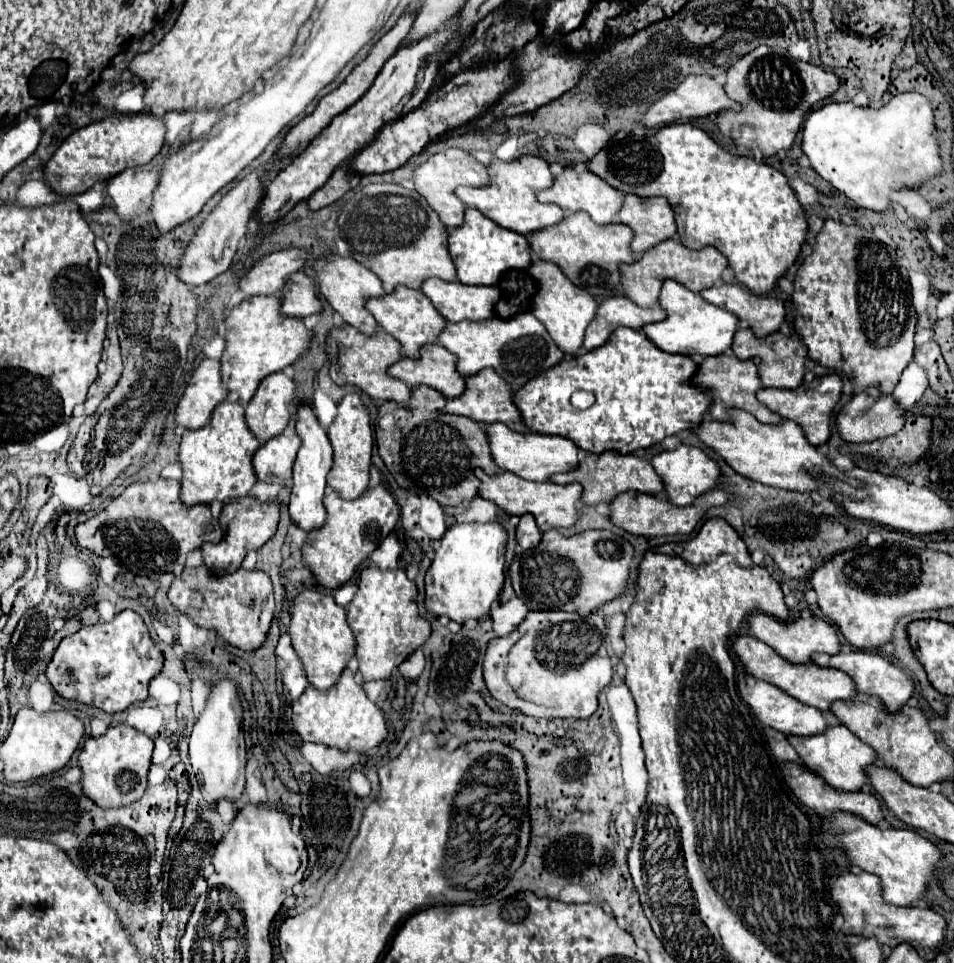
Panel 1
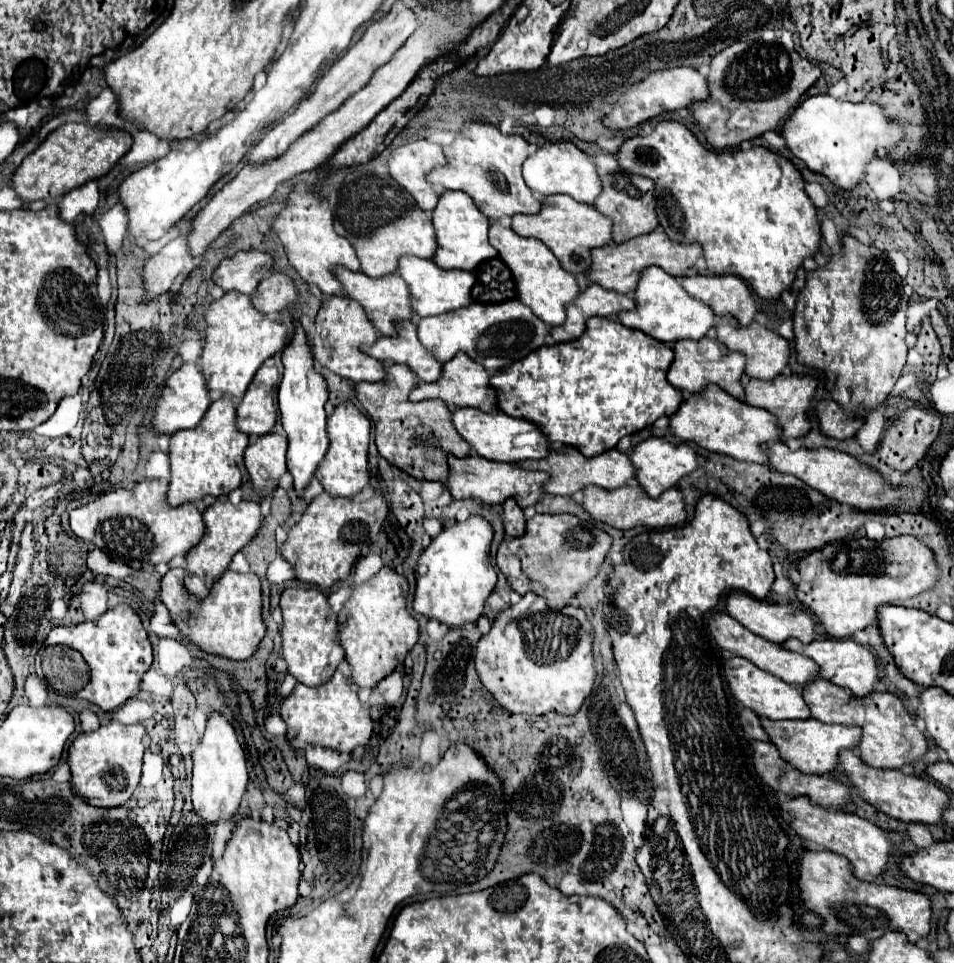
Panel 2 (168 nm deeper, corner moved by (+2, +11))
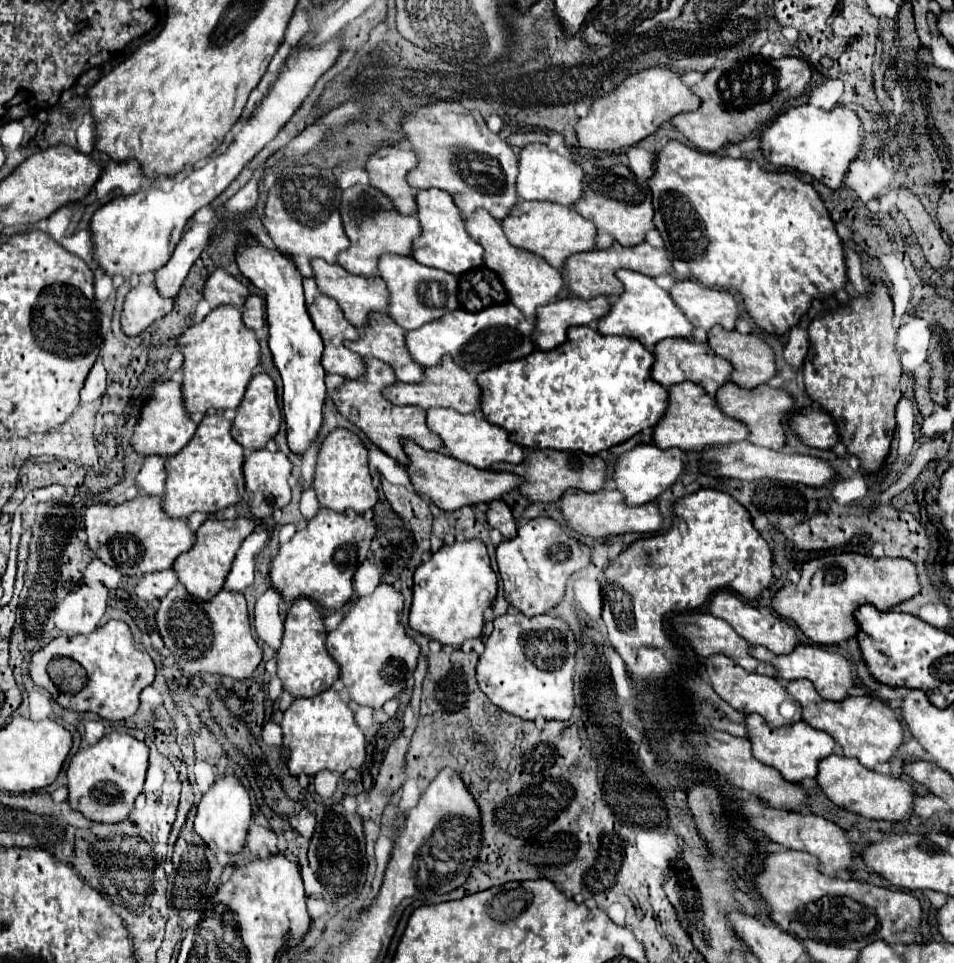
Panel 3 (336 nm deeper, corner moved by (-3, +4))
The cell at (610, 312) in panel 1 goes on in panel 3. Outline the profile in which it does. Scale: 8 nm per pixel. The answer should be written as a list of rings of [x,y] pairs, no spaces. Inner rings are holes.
[[[603,296],[589,300],[561,298],[547,306],[539,306],[531,340],[539,350],[551,350],[565,342],[565,332],[569,326],[591,326],[607,314],[607,308],[609,300]]]

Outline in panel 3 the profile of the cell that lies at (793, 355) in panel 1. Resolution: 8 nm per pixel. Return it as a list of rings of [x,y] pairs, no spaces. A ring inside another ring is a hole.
[[[713,326],[707,332],[707,344],[713,348],[715,354],[731,362],[733,372],[729,380],[741,388],[755,388],[759,384],[765,384],[769,378],[775,376],[775,354],[773,350],[755,334],[739,334],[739,332],[729,332],[723,330],[721,326]]]

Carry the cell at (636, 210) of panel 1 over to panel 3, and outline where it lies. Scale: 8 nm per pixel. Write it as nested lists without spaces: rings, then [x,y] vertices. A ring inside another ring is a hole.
[[[623,166],[601,168],[595,176],[587,178],[583,196],[573,204],[573,208],[587,220],[597,226],[595,248],[603,250],[611,246],[611,242],[619,242],[621,246],[635,246],[645,240],[645,232],[653,230],[653,206],[651,206],[651,190],[645,182],[635,178],[635,174]]]

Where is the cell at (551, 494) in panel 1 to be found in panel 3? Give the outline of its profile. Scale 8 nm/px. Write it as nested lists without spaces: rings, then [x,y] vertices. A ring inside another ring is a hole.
[[[403,440],[403,450],[409,458],[409,464],[405,466],[405,470],[407,470],[407,476],[409,476],[415,492],[433,500],[433,504],[441,510],[459,510],[463,506],[499,500],[505,492],[517,490],[517,486],[521,482],[519,476],[509,474],[509,472],[479,470],[479,468],[463,464],[447,454],[441,454],[435,450],[423,450],[413,440]]]

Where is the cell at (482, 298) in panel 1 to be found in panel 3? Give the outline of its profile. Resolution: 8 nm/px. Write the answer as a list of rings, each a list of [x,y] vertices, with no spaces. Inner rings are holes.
[[[383,254],[377,262],[377,270],[379,276],[387,282],[389,290],[387,316],[393,322],[397,322],[403,330],[415,330],[427,322],[441,318],[451,310],[457,310],[459,306],[455,298],[455,286],[459,286],[459,280],[449,272],[423,266],[415,262],[415,258],[411,256],[397,256],[397,254]]]

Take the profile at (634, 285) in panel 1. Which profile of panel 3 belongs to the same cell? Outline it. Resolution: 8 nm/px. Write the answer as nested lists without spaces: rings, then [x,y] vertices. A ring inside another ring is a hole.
[[[615,242],[611,248],[607,250],[591,250],[591,252],[583,252],[583,254],[573,254],[571,258],[567,258],[565,266],[563,266],[563,282],[569,288],[569,292],[575,298],[591,298],[591,296],[607,296],[607,298],[617,298],[619,294],[623,294],[623,284],[615,278],[615,270],[625,268],[625,270],[633,270],[639,274],[647,274],[647,276],[663,276],[671,272],[671,262],[665,250],[657,250],[651,248],[647,242],[641,242],[637,246],[621,246],[619,242]]]

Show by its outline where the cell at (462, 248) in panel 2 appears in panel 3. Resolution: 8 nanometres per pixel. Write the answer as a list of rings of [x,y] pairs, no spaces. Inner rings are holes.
[[[435,188],[419,190],[415,194],[415,202],[417,202],[417,214],[415,216],[419,218],[421,234],[419,234],[419,238],[413,240],[411,256],[417,262],[431,266],[431,268],[445,270],[449,274],[457,274],[457,276],[467,272],[467,270],[473,270],[475,266],[481,266],[483,248],[477,242],[473,242],[469,238],[469,234],[465,232],[461,212],[447,192],[441,192]]]

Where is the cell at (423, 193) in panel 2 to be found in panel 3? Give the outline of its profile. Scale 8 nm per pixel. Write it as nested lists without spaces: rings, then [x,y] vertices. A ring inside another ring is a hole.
[[[381,148],[369,156],[365,170],[369,184],[383,192],[399,214],[415,214],[415,192],[407,186],[407,170],[415,166],[415,156],[405,148]]]

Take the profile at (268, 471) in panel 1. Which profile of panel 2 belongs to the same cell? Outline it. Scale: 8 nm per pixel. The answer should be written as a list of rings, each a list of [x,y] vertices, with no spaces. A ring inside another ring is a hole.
[[[266,433],[254,437],[244,451],[244,463],[258,493],[276,489],[278,479],[286,473],[288,439],[280,433]]]

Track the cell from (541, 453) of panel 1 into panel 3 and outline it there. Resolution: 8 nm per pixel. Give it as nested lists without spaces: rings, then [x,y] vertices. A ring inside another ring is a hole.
[[[431,408],[425,414],[427,414],[427,428],[441,438],[445,452],[453,458],[459,458],[465,464],[477,468],[489,468],[495,462],[521,464],[525,460],[525,448],[511,442],[503,428],[489,424],[479,414],[459,414],[451,408]]]

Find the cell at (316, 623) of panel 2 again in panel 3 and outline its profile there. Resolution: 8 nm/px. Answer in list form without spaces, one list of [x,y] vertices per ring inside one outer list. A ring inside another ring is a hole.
[[[307,598],[295,600],[285,618],[283,644],[277,650],[277,676],[283,684],[283,690],[289,692],[291,696],[311,698],[321,690],[331,688],[331,684],[339,678],[337,662],[325,650],[325,638],[327,638],[327,630],[323,626],[317,608]]]

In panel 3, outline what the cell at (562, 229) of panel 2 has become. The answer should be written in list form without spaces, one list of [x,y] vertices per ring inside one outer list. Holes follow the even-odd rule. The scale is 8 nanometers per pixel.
[[[517,202],[503,220],[503,230],[513,246],[537,254],[547,260],[553,268],[561,268],[565,258],[571,254],[587,252],[595,248],[595,224],[587,222],[583,216],[575,214],[571,206],[555,206],[551,202]]]

